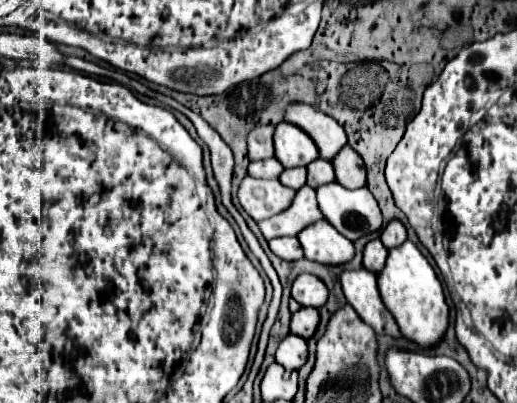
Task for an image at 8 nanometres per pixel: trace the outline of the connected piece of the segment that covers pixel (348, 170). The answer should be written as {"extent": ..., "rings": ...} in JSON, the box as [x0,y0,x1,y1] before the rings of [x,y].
{"extent":[333,145,367,189],"rings":[[[345,145],[345,147],[339,151],[339,155],[333,159],[333,167],[335,167],[337,181],[339,181],[345,189],[361,189],[361,187],[367,185],[363,159],[361,159],[359,153],[355,153],[349,145]]]}

